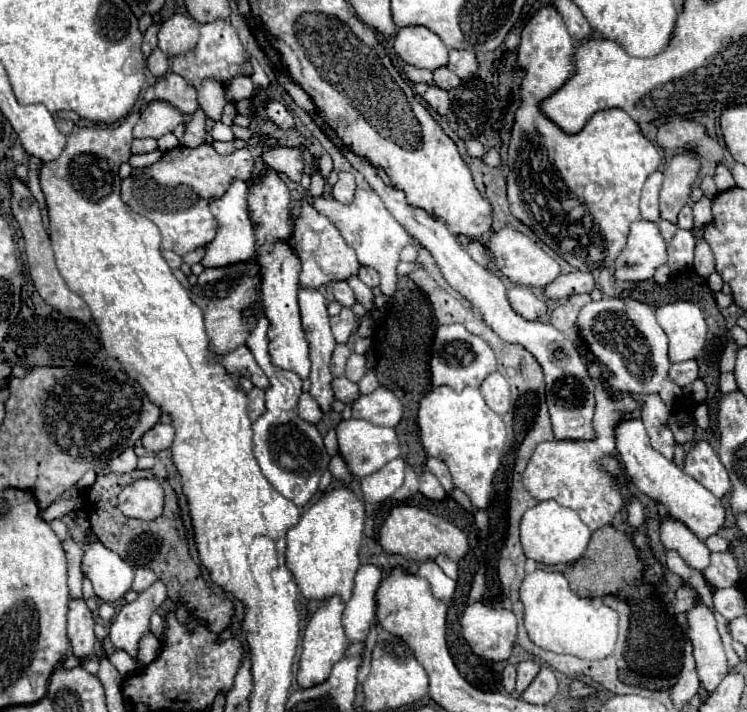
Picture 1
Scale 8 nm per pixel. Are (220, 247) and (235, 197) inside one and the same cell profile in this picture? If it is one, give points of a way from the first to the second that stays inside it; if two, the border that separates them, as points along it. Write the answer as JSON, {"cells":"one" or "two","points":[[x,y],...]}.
{"cells":"one","points":[[233,223]]}

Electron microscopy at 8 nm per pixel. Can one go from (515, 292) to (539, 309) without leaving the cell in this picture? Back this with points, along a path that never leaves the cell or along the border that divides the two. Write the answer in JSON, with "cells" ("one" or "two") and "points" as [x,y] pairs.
{"cells":"one","points":[[528,300]]}

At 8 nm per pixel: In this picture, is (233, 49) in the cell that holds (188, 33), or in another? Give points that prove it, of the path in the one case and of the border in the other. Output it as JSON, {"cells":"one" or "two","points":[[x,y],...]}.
{"cells":"two","points":[[170,59],[178,55],[188,53],[188,51],[195,49],[195,46],[198,44],[199,41],[201,24]]}

